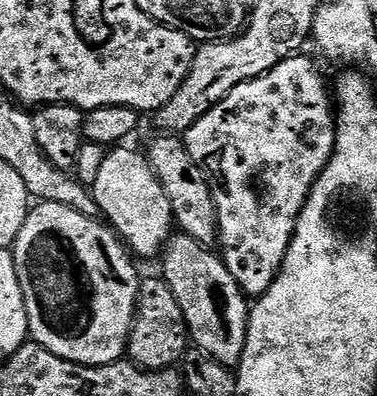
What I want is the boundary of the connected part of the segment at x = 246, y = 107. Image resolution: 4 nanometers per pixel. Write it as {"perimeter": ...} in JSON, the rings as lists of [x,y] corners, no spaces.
{"perimeter":[[[302,57],[285,58],[280,64],[276,64],[276,68],[272,68],[264,76],[260,76],[256,80],[248,80],[244,84],[232,88],[232,92],[228,92],[228,96],[224,96],[224,100],[220,100],[220,104],[216,104],[208,112],[204,112],[204,116],[200,116],[200,120],[196,120],[196,124],[192,124],[192,128],[184,135],[186,151],[192,156],[192,160],[196,160],[196,164],[200,164],[206,171],[214,188],[214,199],[218,205],[218,236],[220,247],[222,246],[220,257],[225,262],[228,272],[232,272],[232,280],[236,280],[236,284],[240,284],[243,292],[254,300],[261,298],[263,294],[268,292],[268,288],[281,272],[284,256],[288,252],[290,242],[294,239],[294,229],[298,223],[298,217],[302,215],[302,209],[308,200],[310,190],[316,184],[320,172],[324,172],[334,151],[336,106],[332,101],[331,87],[328,82],[326,86],[326,78],[318,71],[317,64],[310,58]]]}

